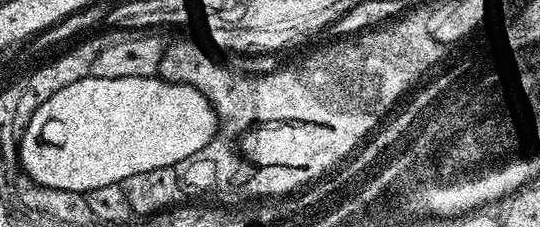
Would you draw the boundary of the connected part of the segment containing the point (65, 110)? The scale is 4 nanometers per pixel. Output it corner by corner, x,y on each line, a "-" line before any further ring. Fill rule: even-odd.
90,76
75,84
67,84
62,90
52,94
46,102
39,104
39,108
31,116
27,128
22,133
19,166
28,178
43,184
47,188
67,188
71,192
85,194
86,191
101,188
104,185
124,183
125,179
135,176
136,173
176,167
179,162
185,161
195,152
199,152
199,148
208,146
209,141
218,137
218,134
219,119
212,103
195,87
191,87
187,83
167,82
160,76
151,78
127,76
125,79
99,79

